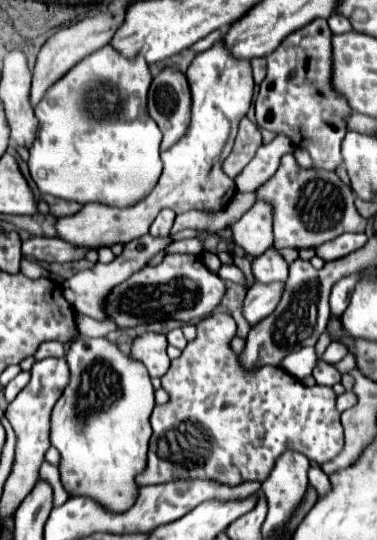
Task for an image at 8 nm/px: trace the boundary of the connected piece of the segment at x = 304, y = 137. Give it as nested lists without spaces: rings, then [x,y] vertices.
[[[325,18],[289,34],[279,48],[267,56],[267,76],[255,100],[257,126],[275,134],[285,134],[295,148],[309,152],[313,168],[335,172],[343,164],[341,140],[347,132],[351,106],[333,86],[331,30]]]

